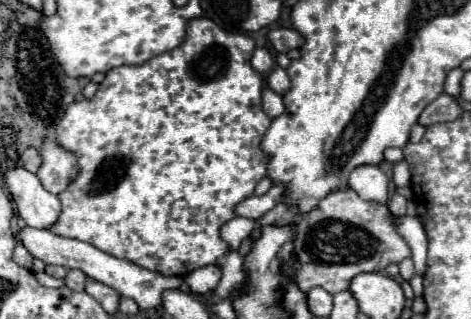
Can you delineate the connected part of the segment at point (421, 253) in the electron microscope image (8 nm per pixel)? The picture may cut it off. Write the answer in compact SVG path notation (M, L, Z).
M405 215L403 219L395 219L397 221L397 229L403 235L403 239L407 241L407 245L411 247L411 255L413 255L413 263L415 263L415 273L423 275L427 269L427 235L423 229L423 223L419 217L409 217Z

